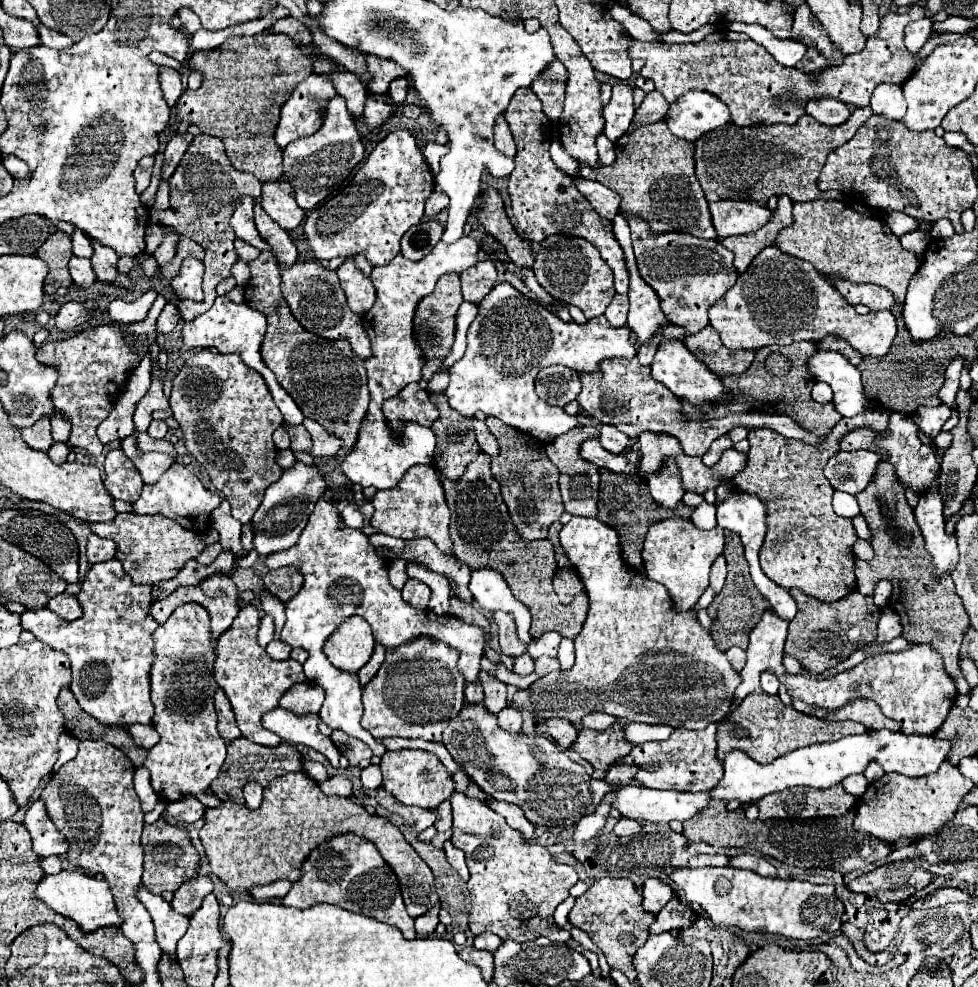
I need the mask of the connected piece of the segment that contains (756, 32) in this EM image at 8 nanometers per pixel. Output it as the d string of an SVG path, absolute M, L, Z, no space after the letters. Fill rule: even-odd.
M730 22L726 24L728 30L732 32L744 32L758 44L762 44L780 64L784 66L794 66L798 60L802 60L806 46L796 42L796 40L780 40L776 38L768 28L760 24L742 24L742 22Z

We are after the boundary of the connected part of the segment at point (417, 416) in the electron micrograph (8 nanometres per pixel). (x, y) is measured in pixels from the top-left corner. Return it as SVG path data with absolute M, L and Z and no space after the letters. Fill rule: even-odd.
M408 384L398 396L388 398L382 412L394 430L400 430L408 422L430 426L438 418L438 408L432 404L430 394L418 384Z

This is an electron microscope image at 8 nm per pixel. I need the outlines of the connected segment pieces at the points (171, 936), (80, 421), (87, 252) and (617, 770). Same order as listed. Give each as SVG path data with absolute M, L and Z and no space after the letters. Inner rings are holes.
M142 884L138 886L136 898L146 906L146 910L150 912L150 916L154 920L156 942L160 944L162 952L164 954L176 954L176 944L186 934L190 918L184 916L184 914L174 912L172 906L162 896L152 894Z
M104 324L88 328L64 340L44 342L38 348L36 358L40 364L52 366L58 372L58 380L50 392L50 398L54 410L58 410L72 424L72 434L68 442L74 448L84 448L92 456L98 456L104 444L98 440L96 428L104 418L108 418L118 396L126 390L126 382L132 376L132 370L140 364L142 352L138 348L128 346L122 326ZM58 342L70 342L70 344L58 344Z
M76 230L72 234L72 242L74 242L74 254L80 258L92 258L92 246L88 242L88 238L84 236L84 232Z
M612 766L610 772L608 772L608 776L604 780L610 786L614 786L614 790L616 790L616 788L622 788L622 786L630 784L634 774L636 774L636 768L630 768L630 766Z

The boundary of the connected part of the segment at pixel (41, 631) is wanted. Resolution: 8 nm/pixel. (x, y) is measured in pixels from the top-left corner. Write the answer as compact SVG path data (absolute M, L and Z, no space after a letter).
M108 560L94 564L80 590L80 604L84 608L84 616L78 620L64 620L58 614L54 614L48 608L40 610L24 610L22 614L22 628L30 630L38 640L44 640L46 644L52 644L52 648L62 650L72 660L72 684L70 690L74 692L78 704L94 716L102 724L150 724L154 716L154 704L150 700L150 668L154 664L154 630L160 626L152 616L152 584L134 584L130 576L124 572L120 560Z

